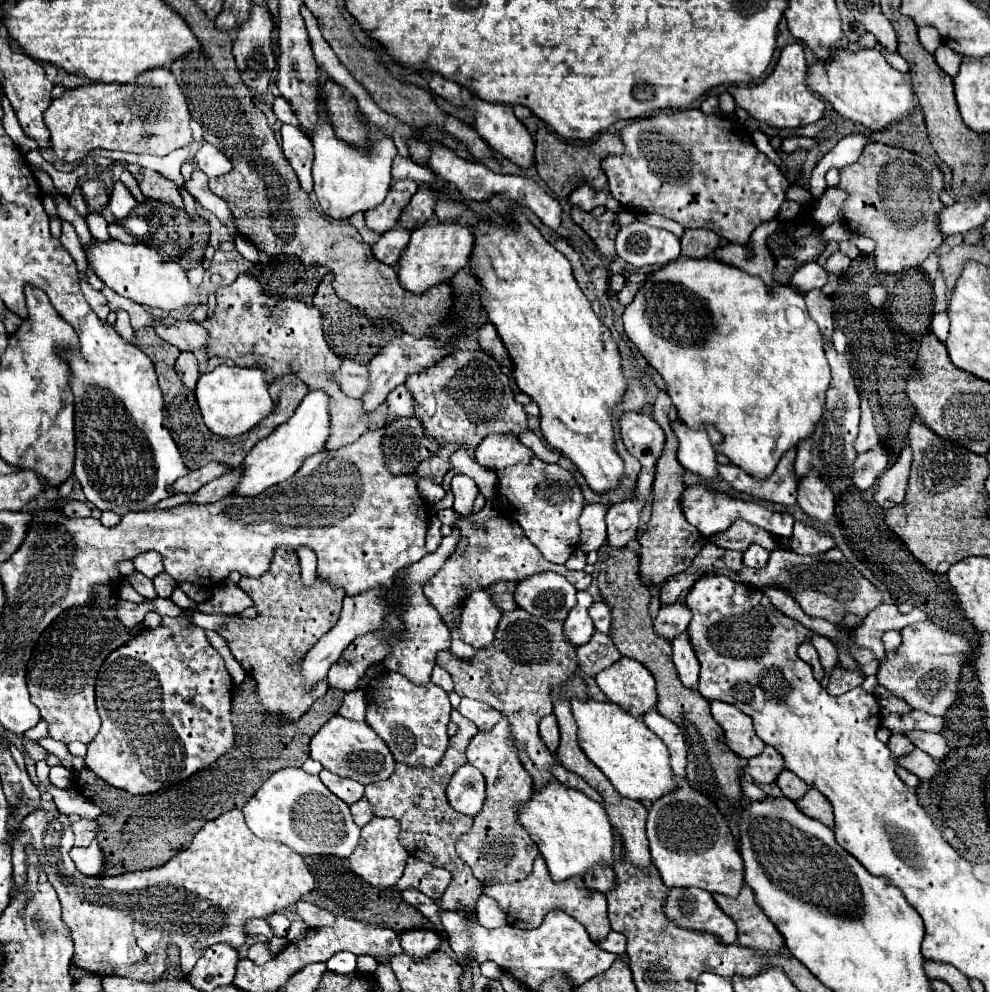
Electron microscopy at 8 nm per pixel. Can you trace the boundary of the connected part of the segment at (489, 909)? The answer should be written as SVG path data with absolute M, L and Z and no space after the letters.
M485 894L477 900L476 916L478 923L488 929L507 924L507 916L503 916L501 908L495 906L495 900L487 898Z

